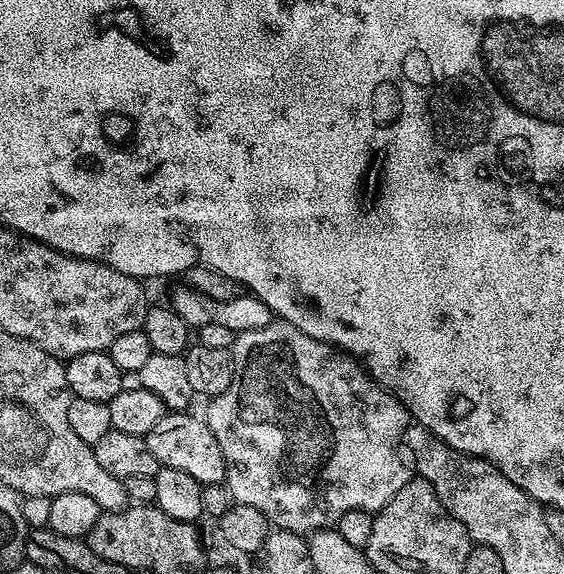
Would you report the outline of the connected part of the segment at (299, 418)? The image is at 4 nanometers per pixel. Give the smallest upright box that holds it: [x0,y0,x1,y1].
[206,319,410,535]

